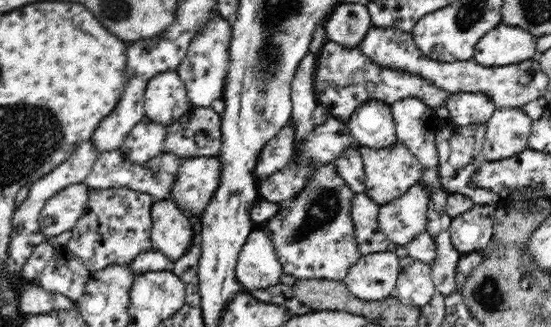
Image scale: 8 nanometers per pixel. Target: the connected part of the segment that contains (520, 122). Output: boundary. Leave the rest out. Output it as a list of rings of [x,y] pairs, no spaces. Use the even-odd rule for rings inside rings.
[[[521,108],[496,109],[486,121],[486,138],[482,149],[485,162],[501,161],[529,149],[528,137],[531,135],[533,122]]]

